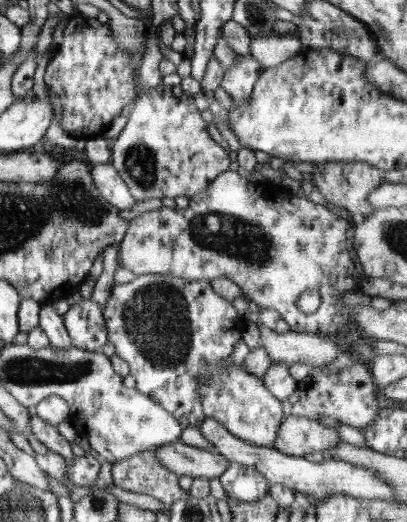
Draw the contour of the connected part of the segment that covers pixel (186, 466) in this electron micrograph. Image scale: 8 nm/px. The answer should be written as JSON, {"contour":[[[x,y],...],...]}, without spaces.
{"contour":[[[181,440],[160,446],[155,452],[167,470],[179,476],[191,476],[192,478],[220,477],[231,463],[221,453],[212,453],[185,444]]]}

